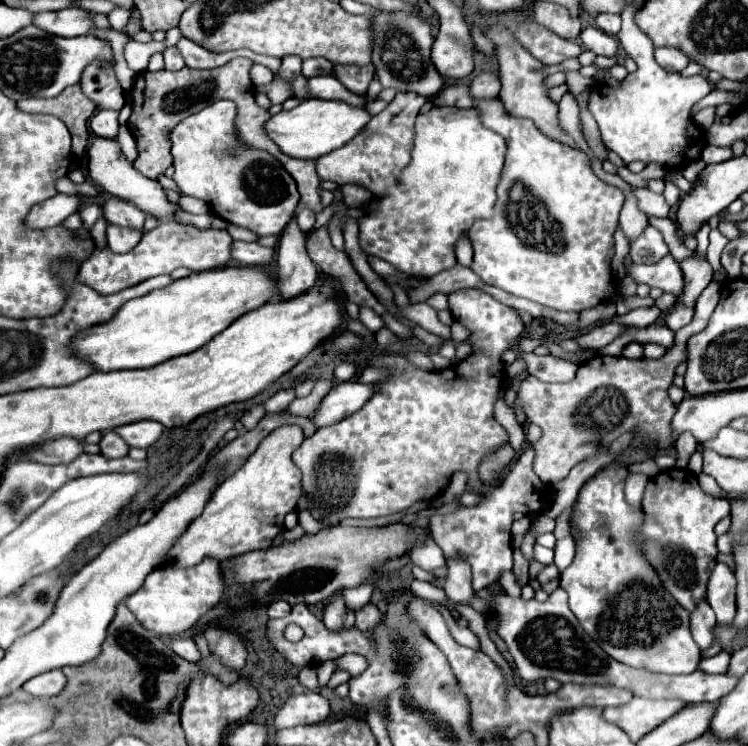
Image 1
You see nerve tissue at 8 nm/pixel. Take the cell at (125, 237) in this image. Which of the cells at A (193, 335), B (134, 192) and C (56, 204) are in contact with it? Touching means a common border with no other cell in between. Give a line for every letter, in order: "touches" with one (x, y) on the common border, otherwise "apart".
A: apart
B: apart
C: apart

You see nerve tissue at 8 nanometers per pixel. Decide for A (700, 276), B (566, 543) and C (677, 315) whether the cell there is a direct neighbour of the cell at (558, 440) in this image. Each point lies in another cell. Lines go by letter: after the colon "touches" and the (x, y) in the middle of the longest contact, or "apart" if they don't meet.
A: touches (702, 291)
B: apart
C: touches (690, 321)

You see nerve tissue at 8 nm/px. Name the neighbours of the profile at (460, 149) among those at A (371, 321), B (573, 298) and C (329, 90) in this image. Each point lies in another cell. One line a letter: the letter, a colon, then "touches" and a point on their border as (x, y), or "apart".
A: apart
B: touches (502, 167)
C: apart

